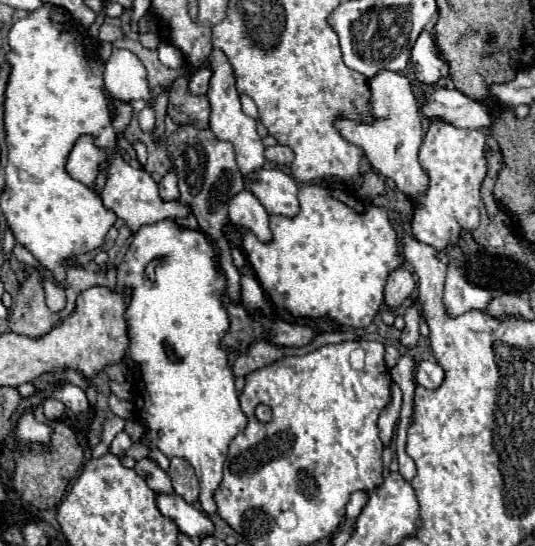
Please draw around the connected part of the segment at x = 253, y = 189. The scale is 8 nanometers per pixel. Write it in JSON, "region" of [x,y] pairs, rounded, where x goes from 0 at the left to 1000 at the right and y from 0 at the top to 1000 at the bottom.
{"region":[[[493,306],[471,313],[456,328],[460,346],[482,361],[501,390],[550,397],[557,390],[557,364],[553,364],[553,332],[520,306]]]}

